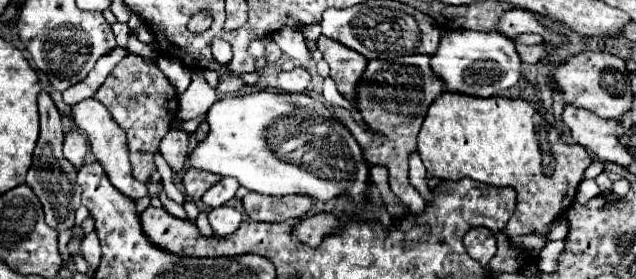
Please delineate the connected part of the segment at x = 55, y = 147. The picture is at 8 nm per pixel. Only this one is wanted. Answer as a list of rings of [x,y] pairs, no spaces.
[[[47,91],[39,93],[39,117],[41,117],[41,133],[33,153],[33,165],[27,171],[27,185],[39,197],[45,211],[47,225],[57,231],[63,231],[75,225],[75,211],[81,205],[81,187],[77,187],[77,181],[75,181],[77,169],[63,157],[61,147],[63,147],[65,133],[63,133],[61,113]]]

